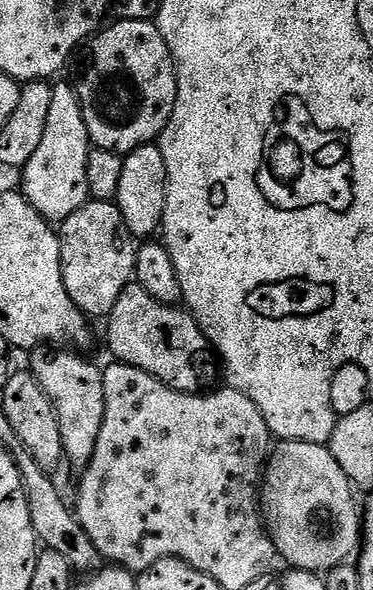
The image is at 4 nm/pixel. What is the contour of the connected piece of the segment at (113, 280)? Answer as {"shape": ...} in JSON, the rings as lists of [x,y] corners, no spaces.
{"shape":[[[88,200],[79,211],[60,222],[61,270],[67,295],[86,317],[108,318],[119,303],[119,295],[134,280],[138,238],[127,227],[119,207],[113,201]]]}

